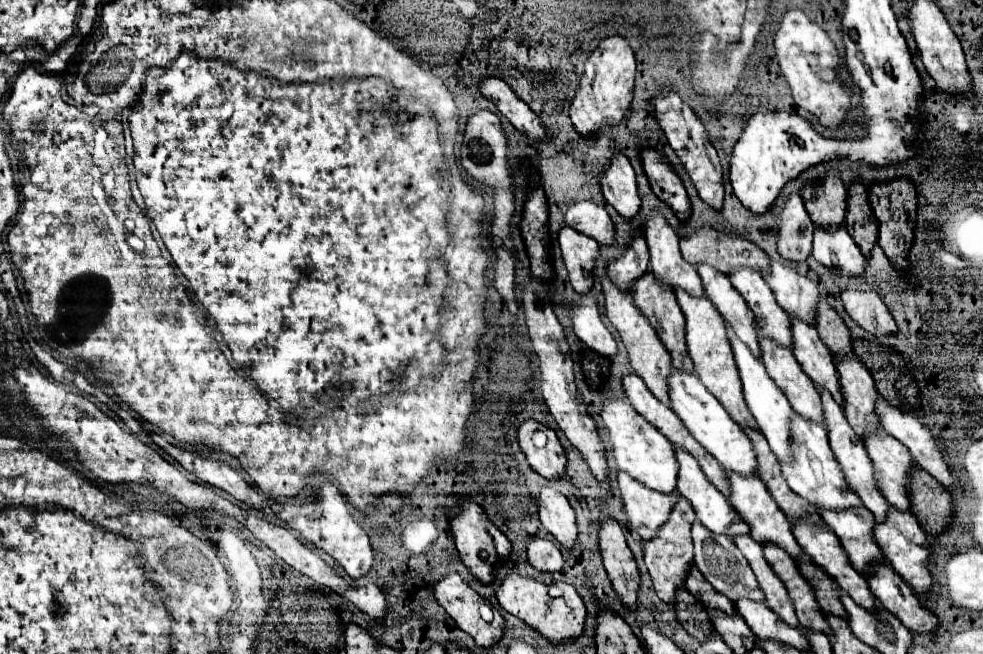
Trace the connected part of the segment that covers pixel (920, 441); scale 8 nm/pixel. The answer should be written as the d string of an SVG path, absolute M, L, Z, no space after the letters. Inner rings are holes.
M884 400L876 404L876 414L882 422L882 428L910 450L912 458L920 464L920 468L932 474L946 490L952 490L954 478L942 458L940 448L936 446L932 432L924 424L920 424L914 414L906 414L900 408L886 404Z

